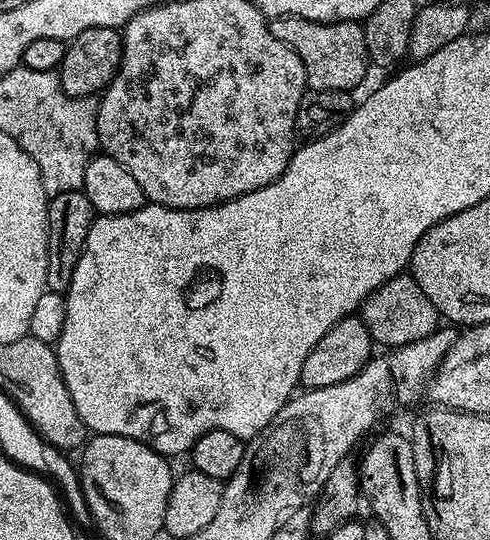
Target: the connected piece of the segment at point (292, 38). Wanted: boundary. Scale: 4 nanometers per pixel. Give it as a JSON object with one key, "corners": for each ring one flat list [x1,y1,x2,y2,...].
{"corners":[[271,18,269,22,273,36,281,40,286,46,291,46,293,52,301,60,305,68,307,85,313,90,346,90,354,91,354,86,359,86,363,82,363,77,367,74,369,59,365,48,365,36,362,25,358,22,310,22,304,18]]}

